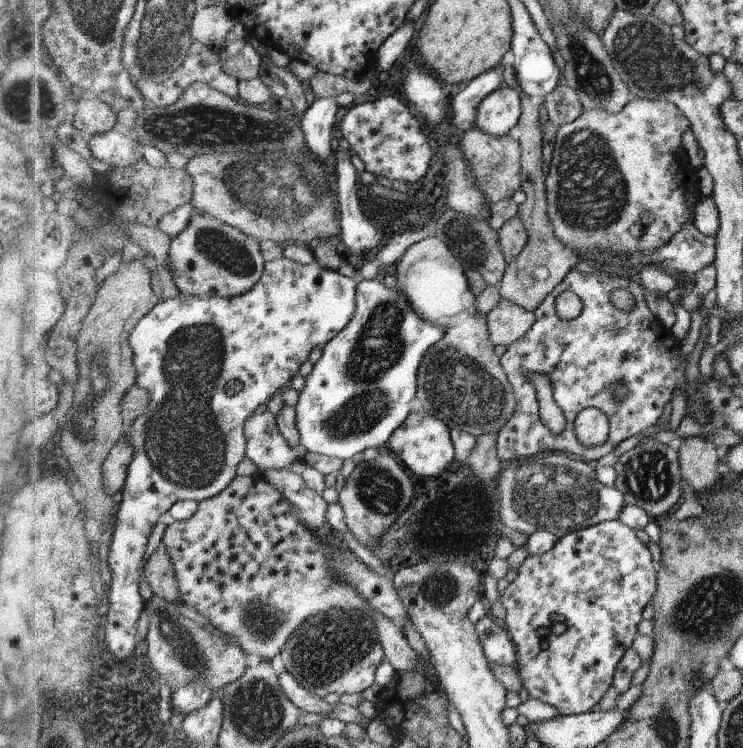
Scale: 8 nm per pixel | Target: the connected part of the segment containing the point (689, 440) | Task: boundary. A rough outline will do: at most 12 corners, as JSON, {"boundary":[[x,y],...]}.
{"boundary":[[707,437],[682,438],[682,480],[696,494],[716,486],[720,450]]}

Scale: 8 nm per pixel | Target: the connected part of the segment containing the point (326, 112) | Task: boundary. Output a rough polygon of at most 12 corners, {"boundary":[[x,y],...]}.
{"boundary":[[317,98],[297,121],[308,150],[330,166],[339,106]]}

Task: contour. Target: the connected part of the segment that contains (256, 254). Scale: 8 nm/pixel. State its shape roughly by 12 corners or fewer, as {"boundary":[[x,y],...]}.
{"boundary":[[197,212],[171,274],[198,298],[244,296],[267,267],[257,237]]}

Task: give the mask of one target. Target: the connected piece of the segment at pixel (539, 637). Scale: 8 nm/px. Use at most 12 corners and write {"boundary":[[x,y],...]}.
{"boundary":[[621,520],[562,536],[500,597],[559,715],[613,683],[656,590]]}

